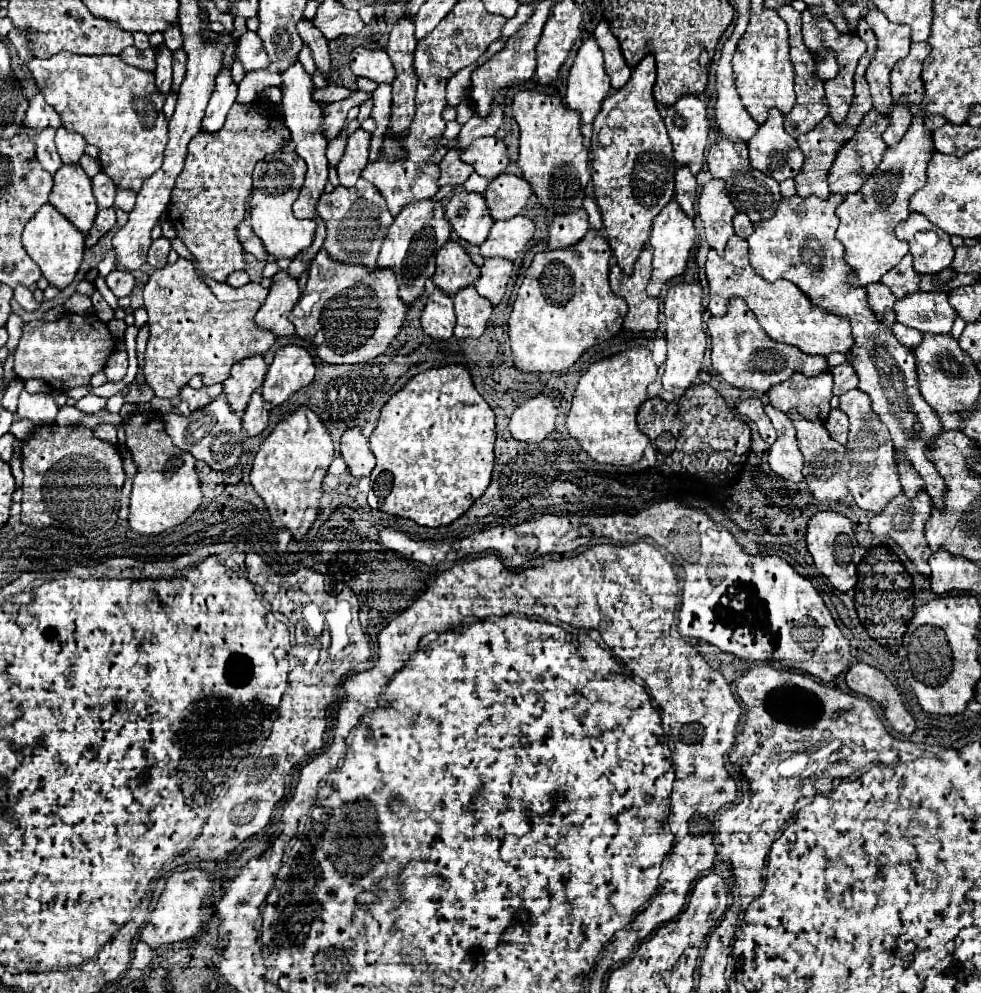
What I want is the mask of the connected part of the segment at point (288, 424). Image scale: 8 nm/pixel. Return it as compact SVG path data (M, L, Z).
M299 406L295 412L291 412L287 418L283 418L259 446L259 452L257 452L257 456L253 460L253 468L251 468L251 484L257 490L257 494L263 498L263 502L267 504L275 526L287 528L295 540L303 540L303 536L311 528L313 520L317 518L317 512L321 508L319 498L323 494L321 484L323 484L323 476L325 476L331 460L333 460L331 434L329 434L327 426L319 420L319 416L307 406Z

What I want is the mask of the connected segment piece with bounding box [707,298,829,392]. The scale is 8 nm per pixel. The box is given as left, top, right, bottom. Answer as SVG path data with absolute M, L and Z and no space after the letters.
M733 298L729 310L721 318L711 318L707 322L707 330L711 336L711 362L713 368L727 380L731 386L755 390L755 392L769 392L773 386L789 380L795 372L805 376L817 376L821 372L829 372L827 358L809 356L797 350L795 346L771 340L765 330L759 326L757 318L751 310L741 302L741 298Z

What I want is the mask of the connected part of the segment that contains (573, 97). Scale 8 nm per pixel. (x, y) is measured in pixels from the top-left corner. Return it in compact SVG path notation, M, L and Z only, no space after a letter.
M589 36L577 50L573 66L569 70L565 104L573 110L579 110L581 124L587 124L593 122L601 110L601 102L609 96L609 92L611 82L605 74L601 48L597 42L593 42L593 36Z

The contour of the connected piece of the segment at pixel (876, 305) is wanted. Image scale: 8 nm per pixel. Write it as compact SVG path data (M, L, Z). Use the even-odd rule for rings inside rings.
M875 282L875 284L867 286L867 294L869 294L869 306L877 314L877 318L881 318L885 324L891 326L895 322L895 314L893 314L895 296L893 296L893 292L885 284Z

